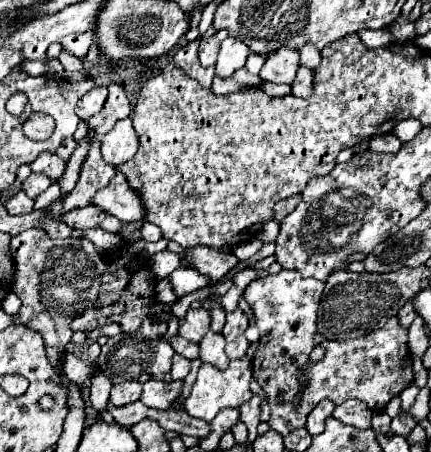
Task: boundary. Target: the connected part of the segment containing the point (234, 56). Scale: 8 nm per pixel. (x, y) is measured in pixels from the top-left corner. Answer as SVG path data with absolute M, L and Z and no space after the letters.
M227 37L221 45L219 59L215 63L219 77L231 77L237 69L241 69L249 57L251 49L237 37Z

